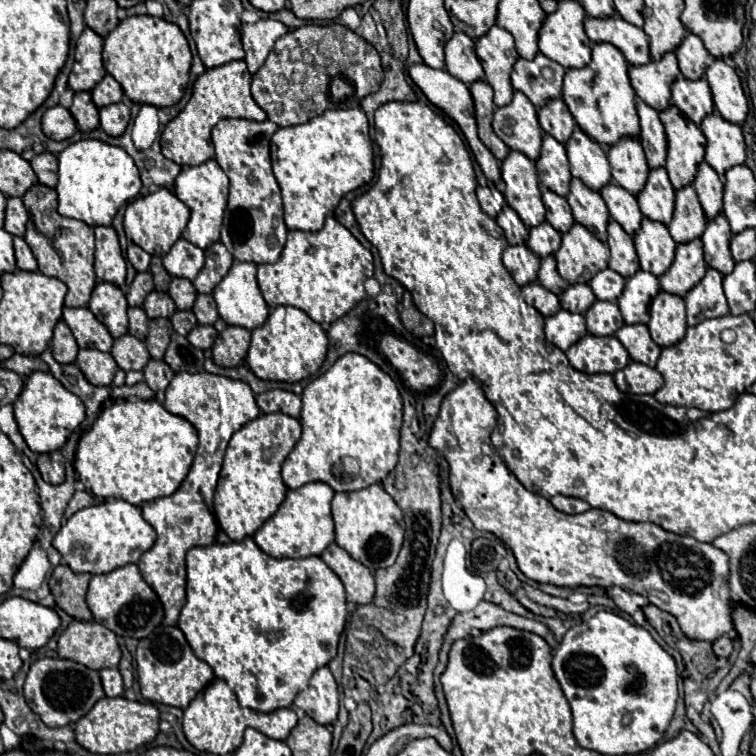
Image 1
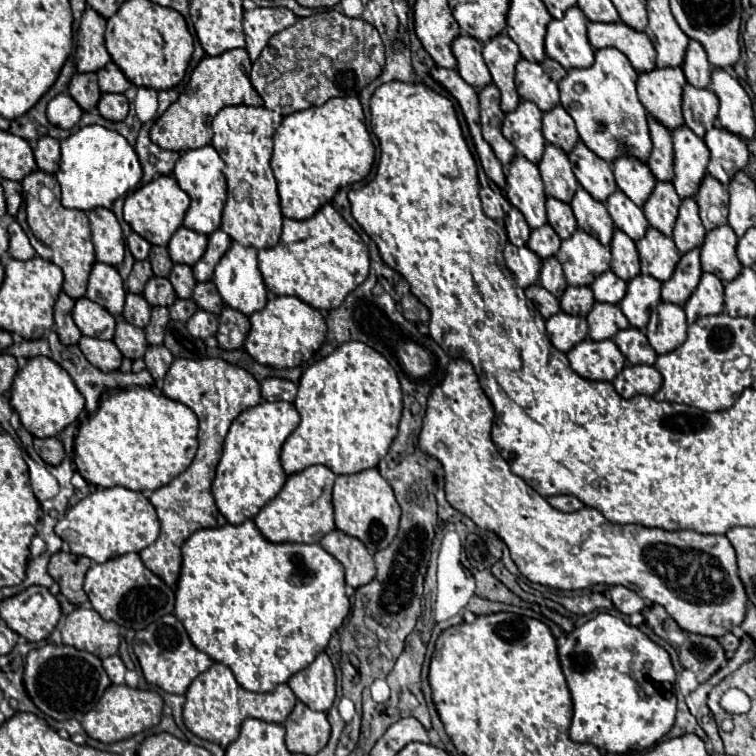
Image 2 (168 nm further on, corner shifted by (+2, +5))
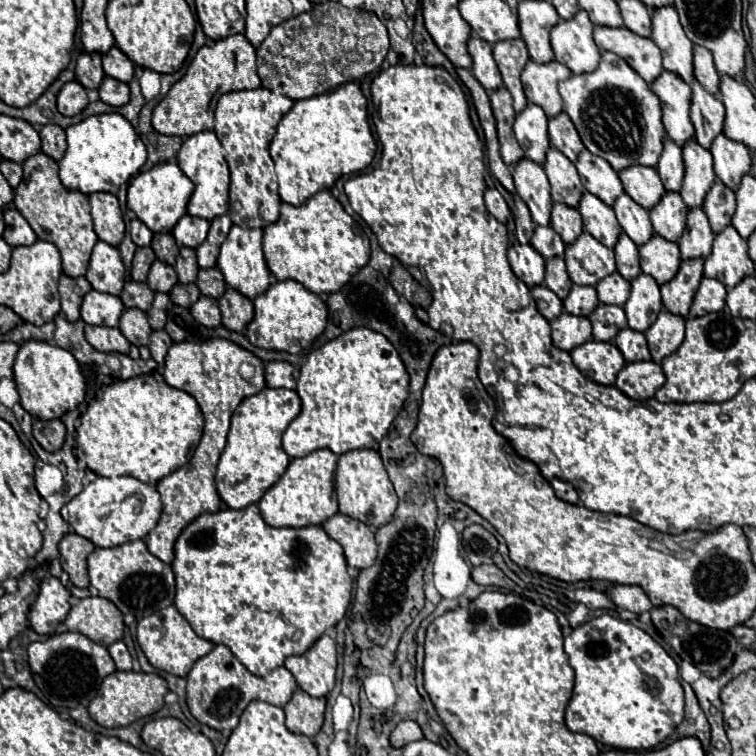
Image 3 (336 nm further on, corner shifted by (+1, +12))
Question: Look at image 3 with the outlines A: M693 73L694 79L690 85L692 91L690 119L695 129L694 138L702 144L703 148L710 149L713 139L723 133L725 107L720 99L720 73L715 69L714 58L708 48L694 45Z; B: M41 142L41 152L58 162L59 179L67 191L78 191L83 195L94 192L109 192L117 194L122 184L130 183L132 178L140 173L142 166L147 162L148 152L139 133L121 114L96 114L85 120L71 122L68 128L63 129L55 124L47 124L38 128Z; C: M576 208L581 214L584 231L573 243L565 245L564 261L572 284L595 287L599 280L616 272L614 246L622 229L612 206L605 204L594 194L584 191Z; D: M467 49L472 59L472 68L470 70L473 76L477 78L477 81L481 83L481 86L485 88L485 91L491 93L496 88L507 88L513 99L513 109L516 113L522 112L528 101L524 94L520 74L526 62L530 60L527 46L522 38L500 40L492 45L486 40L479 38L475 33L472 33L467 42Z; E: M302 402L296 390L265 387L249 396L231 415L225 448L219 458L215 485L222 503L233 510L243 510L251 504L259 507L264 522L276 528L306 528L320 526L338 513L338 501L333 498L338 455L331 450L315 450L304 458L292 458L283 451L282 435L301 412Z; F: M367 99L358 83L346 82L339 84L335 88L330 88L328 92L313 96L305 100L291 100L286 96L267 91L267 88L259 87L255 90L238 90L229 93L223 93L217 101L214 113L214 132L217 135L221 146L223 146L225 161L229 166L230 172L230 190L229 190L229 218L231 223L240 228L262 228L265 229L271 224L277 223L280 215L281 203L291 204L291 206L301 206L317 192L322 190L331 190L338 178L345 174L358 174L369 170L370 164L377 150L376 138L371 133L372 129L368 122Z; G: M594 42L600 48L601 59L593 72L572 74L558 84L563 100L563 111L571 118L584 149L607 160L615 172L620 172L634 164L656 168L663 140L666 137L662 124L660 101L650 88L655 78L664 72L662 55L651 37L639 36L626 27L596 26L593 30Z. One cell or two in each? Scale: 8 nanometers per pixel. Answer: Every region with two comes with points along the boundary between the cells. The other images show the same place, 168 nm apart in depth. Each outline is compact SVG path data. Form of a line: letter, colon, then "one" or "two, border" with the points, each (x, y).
A: two, border (693, 79), (696, 79), (709, 92), (719, 97)
B: two, border (64, 129), (66, 148), (58, 162)
C: two, border (584, 230), (586, 229), (596, 239), (613, 249)
D: two, border (492, 45), (492, 58), (498, 68), (503, 86)
E: two, border (290, 459), (283, 473), (256, 503)
F: two, border (294, 101), (292, 106), (278, 121), (268, 146), (276, 175), (277, 192), (282, 202)
G: two, border (600, 51), (606, 49), (622, 57), (649, 84)

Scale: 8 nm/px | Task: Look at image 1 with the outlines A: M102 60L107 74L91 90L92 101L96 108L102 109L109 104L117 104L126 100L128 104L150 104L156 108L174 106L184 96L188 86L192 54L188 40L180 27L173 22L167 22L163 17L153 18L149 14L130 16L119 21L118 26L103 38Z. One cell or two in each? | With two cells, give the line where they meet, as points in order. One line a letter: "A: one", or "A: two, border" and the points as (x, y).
A: two, border (107, 72), (121, 87), (125, 99)

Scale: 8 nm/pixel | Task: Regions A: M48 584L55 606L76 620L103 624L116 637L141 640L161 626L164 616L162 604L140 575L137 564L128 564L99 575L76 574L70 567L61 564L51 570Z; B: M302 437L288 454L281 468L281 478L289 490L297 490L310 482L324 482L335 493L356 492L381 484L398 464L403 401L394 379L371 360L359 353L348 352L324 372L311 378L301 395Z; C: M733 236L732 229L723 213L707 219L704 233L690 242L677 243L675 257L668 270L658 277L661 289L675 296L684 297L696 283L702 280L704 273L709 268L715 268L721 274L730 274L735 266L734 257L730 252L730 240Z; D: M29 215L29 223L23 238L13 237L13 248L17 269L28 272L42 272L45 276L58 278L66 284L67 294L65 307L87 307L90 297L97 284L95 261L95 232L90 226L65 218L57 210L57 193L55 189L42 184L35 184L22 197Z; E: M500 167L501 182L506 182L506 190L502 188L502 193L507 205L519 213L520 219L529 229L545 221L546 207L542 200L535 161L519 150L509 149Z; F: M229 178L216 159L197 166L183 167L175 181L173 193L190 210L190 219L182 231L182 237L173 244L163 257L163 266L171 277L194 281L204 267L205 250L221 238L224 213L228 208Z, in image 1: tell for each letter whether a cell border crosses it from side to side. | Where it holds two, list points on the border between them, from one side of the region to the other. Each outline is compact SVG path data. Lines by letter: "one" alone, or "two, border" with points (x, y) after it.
A: two, border (91, 575), (85, 593), (85, 601), (93, 620)
B: one
C: two, border (699, 237), (702, 244), (703, 260), (707, 266)
D: two, border (23, 237), (35, 259), (38, 270)
E: one
F: two, border (181, 238), (187, 239), (204, 251)

